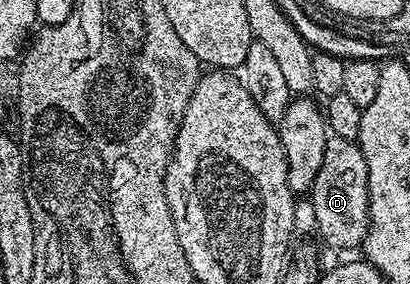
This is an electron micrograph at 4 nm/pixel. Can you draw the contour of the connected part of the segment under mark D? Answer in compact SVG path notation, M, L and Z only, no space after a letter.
M330 134L327 149L323 149L323 161L319 173L315 173L311 198L313 198L313 219L317 222L317 231L327 246L334 247L337 251L345 251L348 247L360 248L364 244L365 234L369 228L369 190L367 161L363 157L360 143L347 137Z

